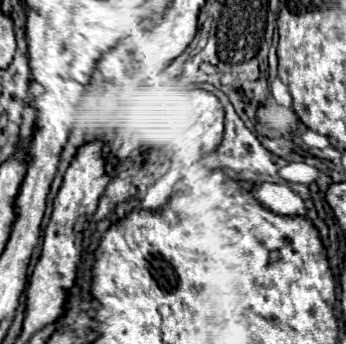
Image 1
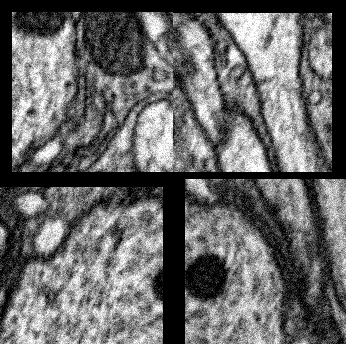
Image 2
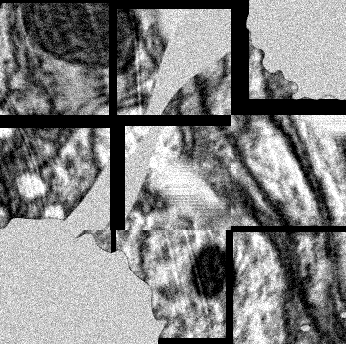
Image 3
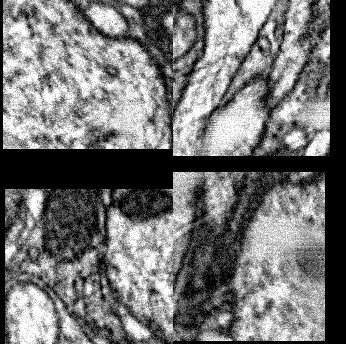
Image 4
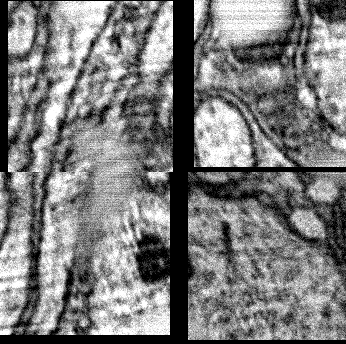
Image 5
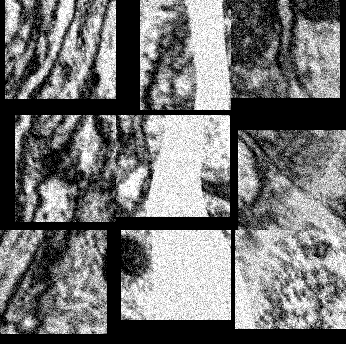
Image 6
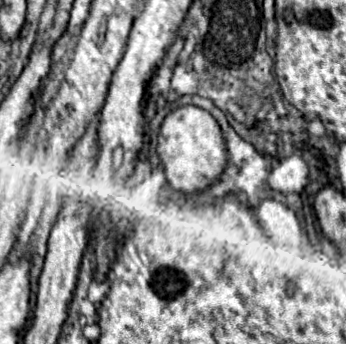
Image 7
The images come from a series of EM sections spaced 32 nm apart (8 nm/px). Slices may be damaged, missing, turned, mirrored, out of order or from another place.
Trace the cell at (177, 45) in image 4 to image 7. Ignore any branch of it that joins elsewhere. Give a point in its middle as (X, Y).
(12, 16)

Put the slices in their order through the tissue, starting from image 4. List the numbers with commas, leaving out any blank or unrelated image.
4, 2, 3, 1, 5, 6, 7

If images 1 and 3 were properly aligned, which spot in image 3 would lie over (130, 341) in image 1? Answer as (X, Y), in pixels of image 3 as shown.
(260, 343)

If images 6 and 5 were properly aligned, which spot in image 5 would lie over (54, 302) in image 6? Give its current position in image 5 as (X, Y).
(101, 301)

